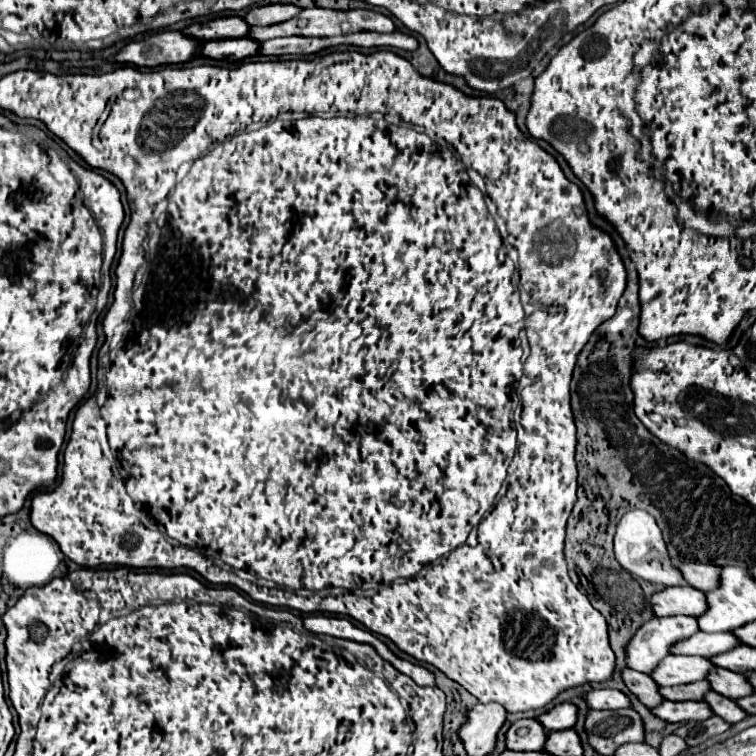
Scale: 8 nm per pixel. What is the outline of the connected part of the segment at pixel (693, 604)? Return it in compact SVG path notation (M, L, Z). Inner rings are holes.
M688 585L666 587L650 597L650 607L656 617L670 617L670 615L698 617L706 611L706 599L704 593L698 593Z

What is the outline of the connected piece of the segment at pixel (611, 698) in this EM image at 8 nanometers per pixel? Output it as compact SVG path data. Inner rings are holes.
M592 689L582 695L590 709L622 709L630 707L630 701L624 693L616 689Z

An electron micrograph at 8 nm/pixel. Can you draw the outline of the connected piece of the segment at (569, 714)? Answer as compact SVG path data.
M560 703L560 705L552 707L550 711L538 715L536 721L538 721L546 731L572 729L574 723L576 723L576 707L574 707L572 703Z

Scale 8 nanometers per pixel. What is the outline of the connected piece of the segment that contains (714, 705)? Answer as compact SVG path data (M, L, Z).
M708 691L704 695L704 701L708 703L708 707L712 709L714 715L718 715L720 719L724 719L726 723L738 723L746 717L746 713L742 713L742 709L738 709L736 701L730 701L728 697L722 697L714 691Z

